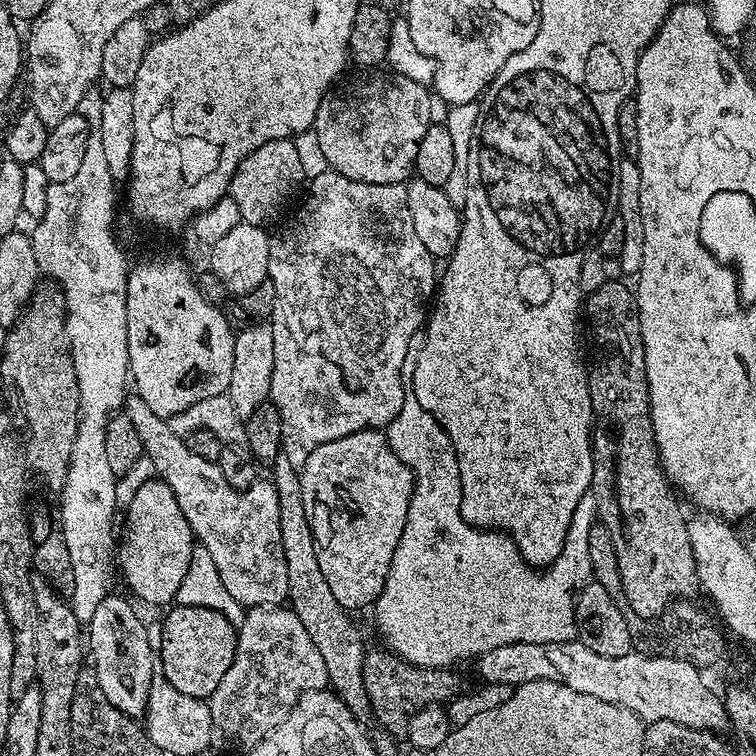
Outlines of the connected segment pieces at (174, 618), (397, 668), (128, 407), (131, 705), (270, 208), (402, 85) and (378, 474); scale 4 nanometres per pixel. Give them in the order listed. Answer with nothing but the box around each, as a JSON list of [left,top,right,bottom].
[[158,604,237,700],[362,650,433,738],[122,395,288,610],[90,594,154,718],[229,139,305,228],[314,74,434,184],[298,428,416,610]]

